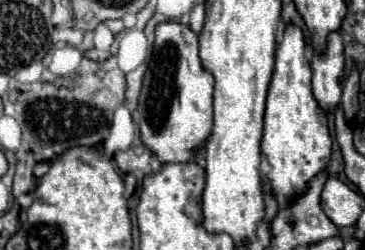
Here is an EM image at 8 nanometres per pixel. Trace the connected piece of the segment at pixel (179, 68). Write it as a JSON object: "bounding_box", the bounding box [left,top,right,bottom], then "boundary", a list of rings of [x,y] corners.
{"bounding_box":[137,21,213,163],"boundary":[[[165,21],[155,29],[155,47],[153,59],[143,79],[143,89],[137,107],[137,125],[141,129],[143,143],[159,157],[161,163],[185,163],[195,157],[199,145],[207,139],[213,125],[213,75],[203,67],[199,57],[199,37],[197,33],[183,23]]]}

